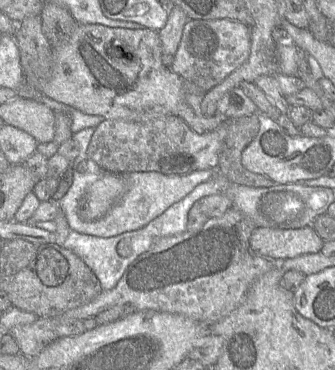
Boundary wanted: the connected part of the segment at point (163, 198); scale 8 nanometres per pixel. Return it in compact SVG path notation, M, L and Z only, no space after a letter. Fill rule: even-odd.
M89 127L73 134L73 140L78 144L79 154L72 162L73 184L63 198L58 201L59 208L66 216L67 222L71 230L81 234L91 235L101 238L110 238L125 232L135 231L143 228L153 219L161 215L171 205L182 200L197 185L210 180L214 176L216 170L204 169L197 170L185 175L165 175L159 172L130 172L123 175L127 183L127 191L112 206L105 216L96 221L83 221L79 216L79 204L87 189L105 172L88 157L87 150L91 141L95 128ZM86 161L87 171L80 173L78 165L80 162Z

